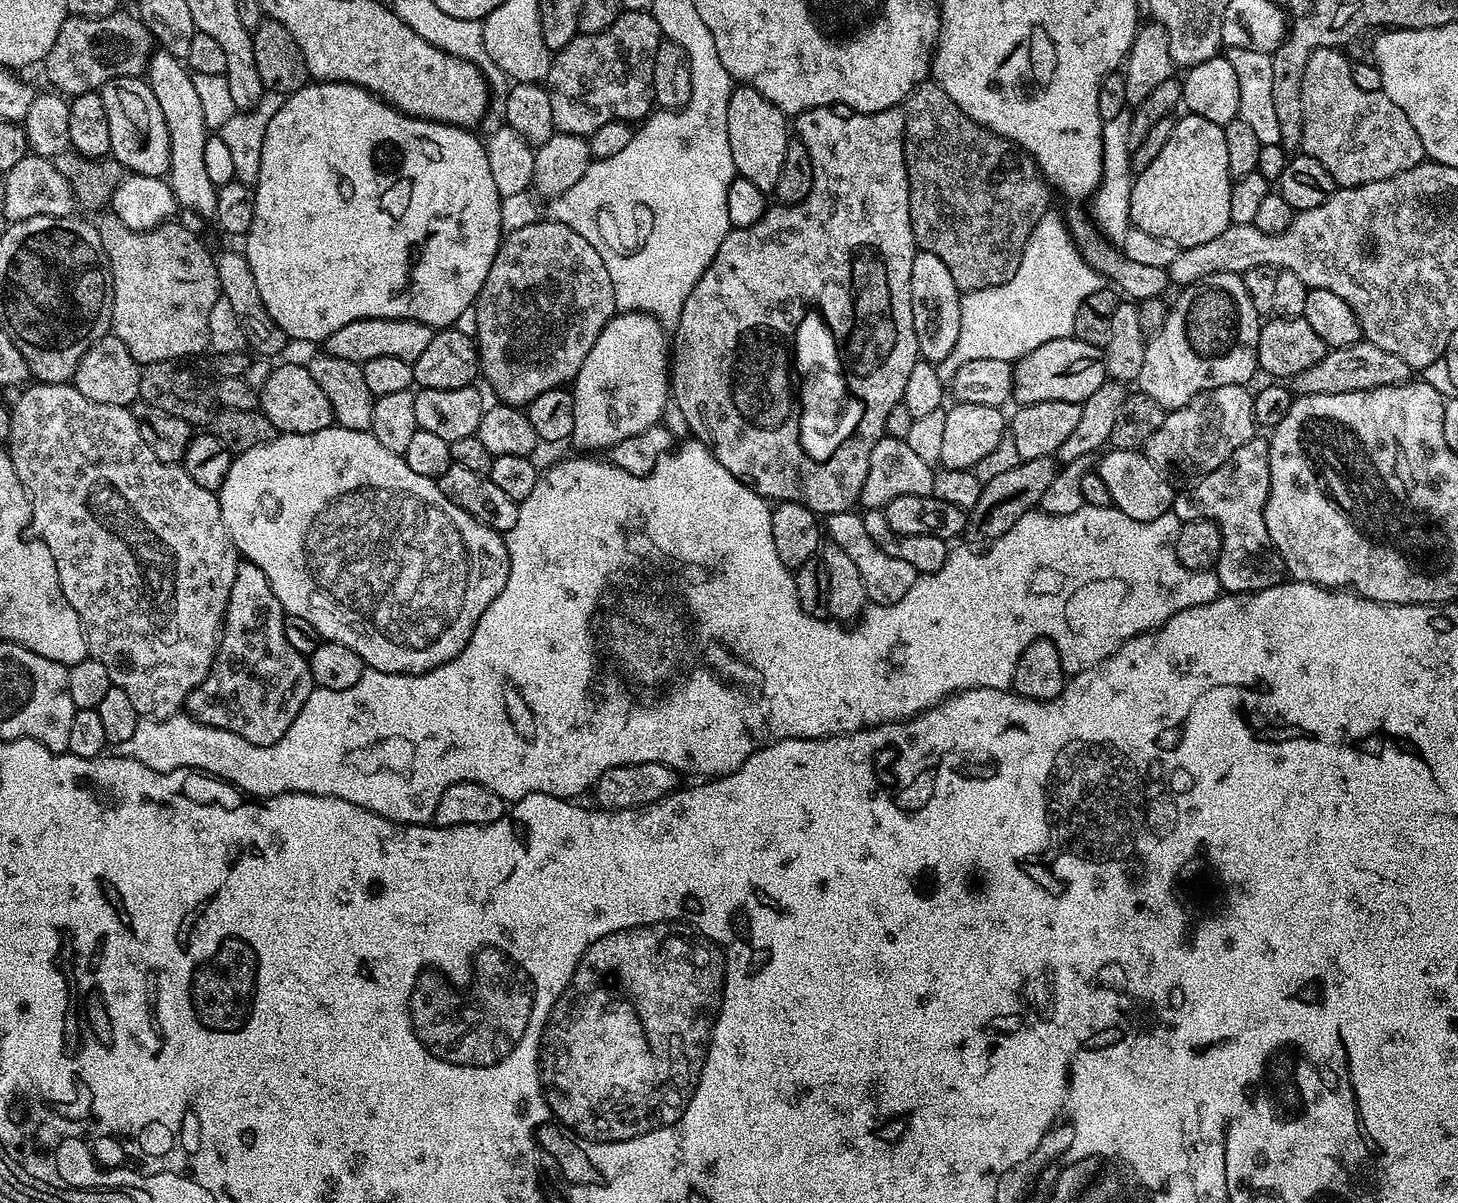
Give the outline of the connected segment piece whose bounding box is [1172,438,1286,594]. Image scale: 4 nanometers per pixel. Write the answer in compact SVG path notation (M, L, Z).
M1257 438L1238 446L1218 470L1201 476L1191 485L1192 493L1175 493L1172 511L1179 520L1213 520L1222 534L1222 554L1214 569L1225 593L1257 592L1285 583L1280 552L1266 530L1266 498L1270 490L1268 440Z

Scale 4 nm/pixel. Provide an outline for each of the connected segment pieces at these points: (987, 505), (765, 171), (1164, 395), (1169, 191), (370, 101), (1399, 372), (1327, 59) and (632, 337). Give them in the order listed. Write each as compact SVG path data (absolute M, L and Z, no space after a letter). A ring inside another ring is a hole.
M1043 456L1025 460L1014 466L1014 470L1005 472L998 478L990 478L990 482L983 484L982 498L978 498L977 505L967 513L967 539L991 542L1002 538L1002 534L1006 534L1006 530L1010 530L1010 526L1022 518L1022 514L1033 511L1039 505L1042 494L1050 490L1050 482L1054 482L1057 471L1057 461L1053 457Z
M736 86L732 89L730 106L726 110L726 130L736 176L746 178L746 182L754 182L754 186L766 194L775 193L778 174L782 170L782 158L786 158L786 146L790 139L789 117L780 112L776 104L762 98L758 90Z
M1238 272L1210 274L1198 282L1181 287L1179 292L1180 297L1171 301L1162 330L1158 330L1158 334L1145 343L1142 370L1135 381L1139 391L1154 398L1154 402L1166 410L1186 406L1190 398L1211 388L1227 384L1247 385L1248 379L1258 372L1256 351L1262 317L1254 310L1250 294L1246 294L1243 275Z
M1184 114L1172 126L1172 133L1158 153L1158 158L1146 166L1132 181L1130 194L1130 210L1128 218L1131 227L1146 230L1146 234L1154 234L1154 238L1170 238L1180 249L1202 246L1202 242L1210 242L1210 238L1218 238L1222 230L1232 223L1230 218L1230 190L1234 183L1228 172L1226 162L1226 138L1224 129L1219 124L1207 121L1206 118L1193 114Z
M333 80L309 82L302 90L292 92L284 98L281 108L270 119L270 124L266 128L265 138L262 142L261 166L254 185L256 193L254 198L254 222L250 226L246 239L243 241L243 244L245 244L242 245L242 251L250 262L250 270L254 270L254 282L258 282L258 294L262 298L270 318L274 318L274 322L278 322L278 326L289 338L293 341L316 340L316 342L323 342L326 338L330 338L330 334L334 334L334 330L342 330L342 326L350 326L350 322L373 320L374 318L413 320L414 322L422 322L434 330L439 330L453 327L457 322L460 322L456 320L462 319L467 312L469 315L470 309L475 305L478 294L482 290L482 282L486 282L486 274L490 274L490 266L494 266L494 258L498 254L502 239L502 229L500 227L502 222L500 201L502 198L498 194L498 186L494 186L494 177L492 177L490 171L490 158L488 157L485 141L483 139L479 140L475 136L476 134L475 131L459 128L453 124L439 124L437 120L419 120L417 116L408 116L404 112L399 112L397 108L393 108L392 105L385 104L373 92L367 92L367 90L360 88L356 84L343 84Z
M1361 339L1356 344L1333 348L1324 355L1310 370L1291 377L1290 388L1296 396L1313 396L1314 394L1346 394L1347 392L1365 392L1371 388L1407 384L1414 369L1406 366L1402 358L1386 354L1382 346L1374 346L1370 341Z
M1320 48L1310 54L1309 61L1306 62L1305 73L1302 74L1302 140L1300 148L1303 155L1310 158L1318 158L1318 162L1322 162L1322 166L1326 166L1326 170L1330 174L1330 178L1334 178L1334 182L1341 188L1357 188L1363 184L1370 182L1382 182L1394 178L1398 174L1402 174L1406 170L1410 170L1414 166L1425 163L1424 147L1422 146L1422 138L1418 138L1418 130L1414 130L1414 126L1410 126L1410 118L1406 118L1406 114L1402 114L1402 106L1398 106L1395 102L1390 102L1390 98L1384 91L1371 92L1370 90L1362 90L1354 82L1352 77L1352 64L1343 56L1343 51L1333 48Z
M626 311L613 316L602 334L598 334L598 342L594 342L590 354L586 354L586 362L582 362L582 370L578 370L570 388L574 398L574 430L571 443L580 448L607 450L618 442L634 438L634 434L642 434L642 430L661 423L664 409L670 404L669 348L666 330L654 317L647 316L644 312Z

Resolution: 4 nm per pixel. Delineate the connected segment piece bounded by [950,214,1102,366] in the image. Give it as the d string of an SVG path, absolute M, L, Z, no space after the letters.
M1055 214L1043 216L1034 226L1030 238L1026 242L1026 250L1022 254L1022 262L1010 278L1002 286L994 286L986 290L965 292L960 298L960 329L958 342L954 342L954 350L950 357L953 365L974 362L978 358L998 358L999 360L1021 360L1030 350L1038 350L1042 342L1051 340L1067 340L1074 330L1074 314L1078 314L1078 306L1094 290L1102 287L1102 277L1096 269L1088 265L1080 255L1079 247L1073 233L1059 220Z

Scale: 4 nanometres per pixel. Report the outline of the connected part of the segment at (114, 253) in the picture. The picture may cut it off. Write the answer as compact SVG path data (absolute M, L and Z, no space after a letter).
M110 210L101 211L97 216L100 217L95 217L94 223L98 230L98 238L102 238L106 271L110 277L111 331L118 338L122 338L122 342L126 342L126 350L130 350L130 354L134 354L134 358L143 366L145 364L153 364L159 360L175 360L180 362L188 358L184 356L196 356L203 348L207 349L209 347L208 339L210 338L210 309L214 306L214 302L222 299L220 295L220 283L218 282L218 270L216 269L216 256L213 253L208 253L207 246L184 224L165 222L157 226L157 228L139 232L138 230L130 230L130 226L126 226L126 222L122 222L122 218L118 218L118 214L114 214Z

